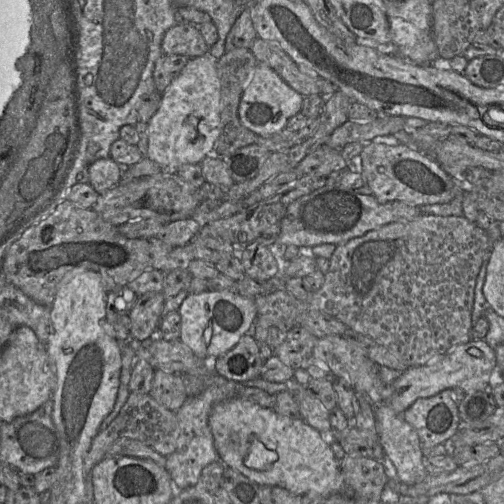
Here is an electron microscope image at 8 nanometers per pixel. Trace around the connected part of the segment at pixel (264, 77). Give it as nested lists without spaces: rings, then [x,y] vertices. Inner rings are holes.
[[[259,63],[241,97],[238,115],[241,124],[263,137],[285,129],[289,118],[301,112],[303,96],[290,87],[272,68]]]

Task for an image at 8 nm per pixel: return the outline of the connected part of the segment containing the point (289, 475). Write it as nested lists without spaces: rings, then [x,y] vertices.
[[[233,398],[218,403],[212,408],[209,426],[220,461],[260,486],[279,486],[300,496],[306,494],[327,496],[343,493],[346,489],[341,463],[335,458],[331,445],[318,430],[303,419],[292,419],[276,413],[272,408],[263,408],[250,400]]]

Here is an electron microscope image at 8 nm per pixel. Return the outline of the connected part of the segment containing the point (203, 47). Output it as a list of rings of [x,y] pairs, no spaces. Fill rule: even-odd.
[[[180,22],[167,30],[161,42],[162,55],[182,55],[195,58],[208,53],[209,46],[198,26]]]

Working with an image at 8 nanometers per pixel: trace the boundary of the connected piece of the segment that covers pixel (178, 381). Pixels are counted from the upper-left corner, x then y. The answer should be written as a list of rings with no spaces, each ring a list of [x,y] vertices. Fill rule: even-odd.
[[[155,370],[149,394],[159,404],[173,412],[181,408],[188,398],[183,377],[163,370]]]

